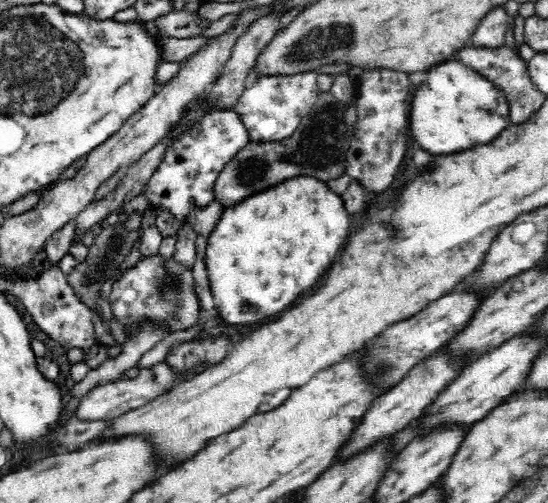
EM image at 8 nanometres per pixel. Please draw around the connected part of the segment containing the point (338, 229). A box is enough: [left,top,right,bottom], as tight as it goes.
[205,177,350,324]

